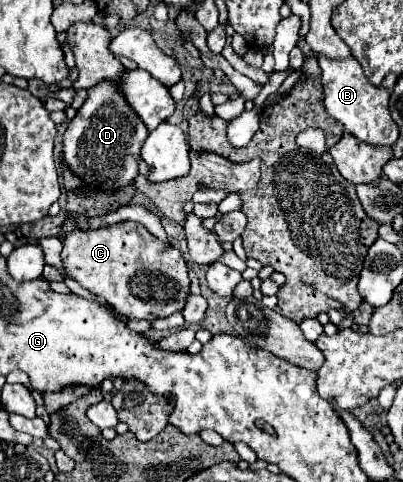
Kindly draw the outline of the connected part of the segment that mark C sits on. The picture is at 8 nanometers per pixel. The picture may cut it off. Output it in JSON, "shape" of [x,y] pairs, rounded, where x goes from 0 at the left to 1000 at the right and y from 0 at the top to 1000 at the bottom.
{"shape":[[[295,461],[251,477],[186,477],[156,498],[156,556],[211,602],[266,627],[295,656],[390,664],[459,635],[464,548],[439,515],[409,510],[360,469]]]}

